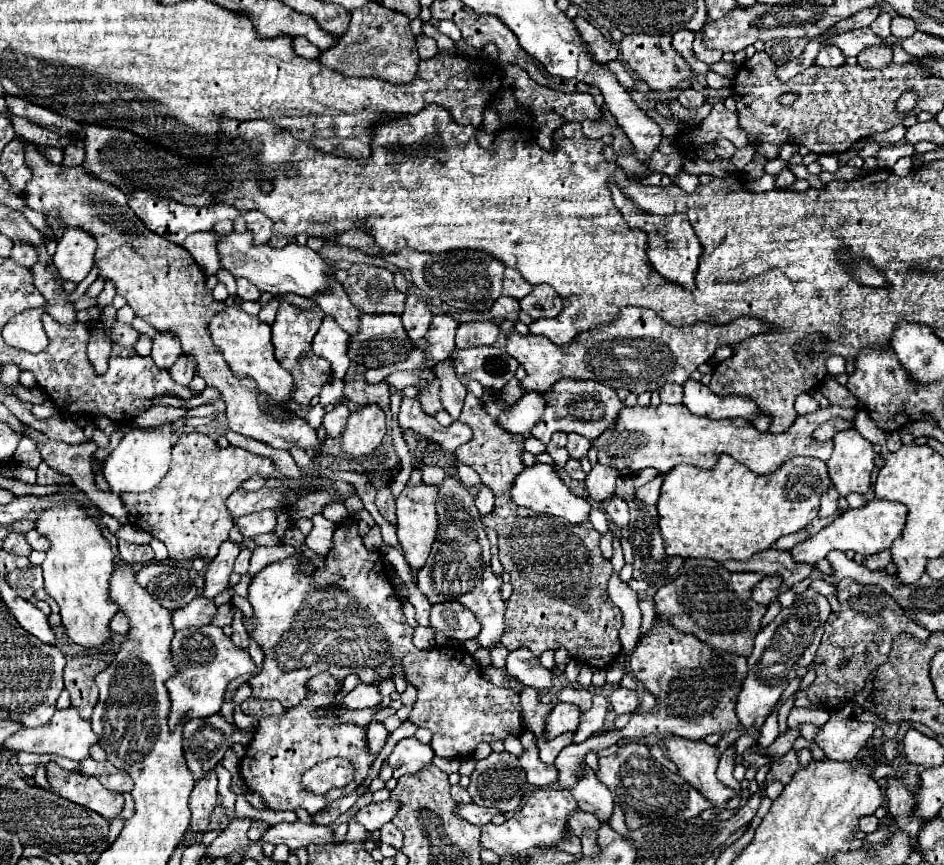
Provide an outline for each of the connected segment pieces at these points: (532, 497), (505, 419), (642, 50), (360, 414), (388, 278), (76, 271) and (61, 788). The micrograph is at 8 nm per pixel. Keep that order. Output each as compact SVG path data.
M533 464L533 466L525 466L521 474L517 474L515 482L511 484L511 500L517 506L525 506L531 508L535 512L541 514L553 514L553 516L561 516L565 520L569 520L571 524L581 524L589 518L589 510L591 504L585 498L579 498L575 494L571 494L571 490L567 488L567 484L559 478L557 470L549 464Z
M527 392L523 398L519 398L513 406L503 410L497 418L501 428L513 434L525 434L531 432L533 426L539 422L539 418L545 412L545 396L539 392Z
M629 34L621 40L619 50L623 60L629 64L631 70L657 94L657 98L665 98L673 92L671 82L689 82L693 80L693 68L687 60L671 46L671 36L649 36L649 34Z
M377 404L363 406L349 416L345 434L341 438L341 450L355 458L367 456L383 442L385 434L385 412Z
M353 264L343 288L359 312L401 314L405 294L395 290L393 272L371 264Z
M67 228L57 240L57 252L53 256L61 278L79 284L93 268L95 248L93 236L89 236L85 230Z
M47 762L47 782L55 794L99 812L107 820L119 816L123 810L123 796L103 788L95 776L69 772L57 762Z

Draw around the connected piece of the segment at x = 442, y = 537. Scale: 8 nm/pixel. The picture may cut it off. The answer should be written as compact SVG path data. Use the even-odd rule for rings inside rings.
M447 476L439 488L439 502L437 502L437 514L439 514L439 530L433 544L433 550L429 554L429 560L425 566L417 572L417 586L427 596L429 602L449 602L457 600L465 608L473 610L477 620L481 622L481 632L477 636L479 644L483 648L493 648L499 642L501 632L505 630L503 614L505 614L505 602L499 596L501 590L501 576L493 574L489 560L489 542L481 524L481 516L475 508L473 496L465 490L465 486L455 480L453 476Z

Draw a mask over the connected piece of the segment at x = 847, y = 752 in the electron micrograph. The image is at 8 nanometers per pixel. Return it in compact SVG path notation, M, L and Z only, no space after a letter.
M853 718L849 720L829 720L825 726L821 726L821 732L817 734L817 746L823 748L827 758L831 760L853 760L859 750L865 746L865 742L873 736L875 726L871 722L857 722Z

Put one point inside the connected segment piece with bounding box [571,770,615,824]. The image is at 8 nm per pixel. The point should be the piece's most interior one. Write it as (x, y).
(592, 795)

